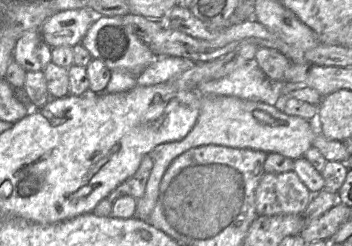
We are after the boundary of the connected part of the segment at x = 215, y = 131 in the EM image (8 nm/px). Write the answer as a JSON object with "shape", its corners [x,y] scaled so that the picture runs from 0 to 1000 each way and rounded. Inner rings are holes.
{"shape":[[[574,386],[560,496],[514,569],[446,589],[426,622],[438,671],[418,736],[412,785],[389,809],[384,882],[420,898],[452,793],[460,720],[489,654],[526,614],[580,589],[625,589],[659,602],[719,606],[756,622],[793,622],[824,646],[861,638],[889,598],[903,537],[895,492],[818,467],[781,427],[696,407],[665,390]]]}

